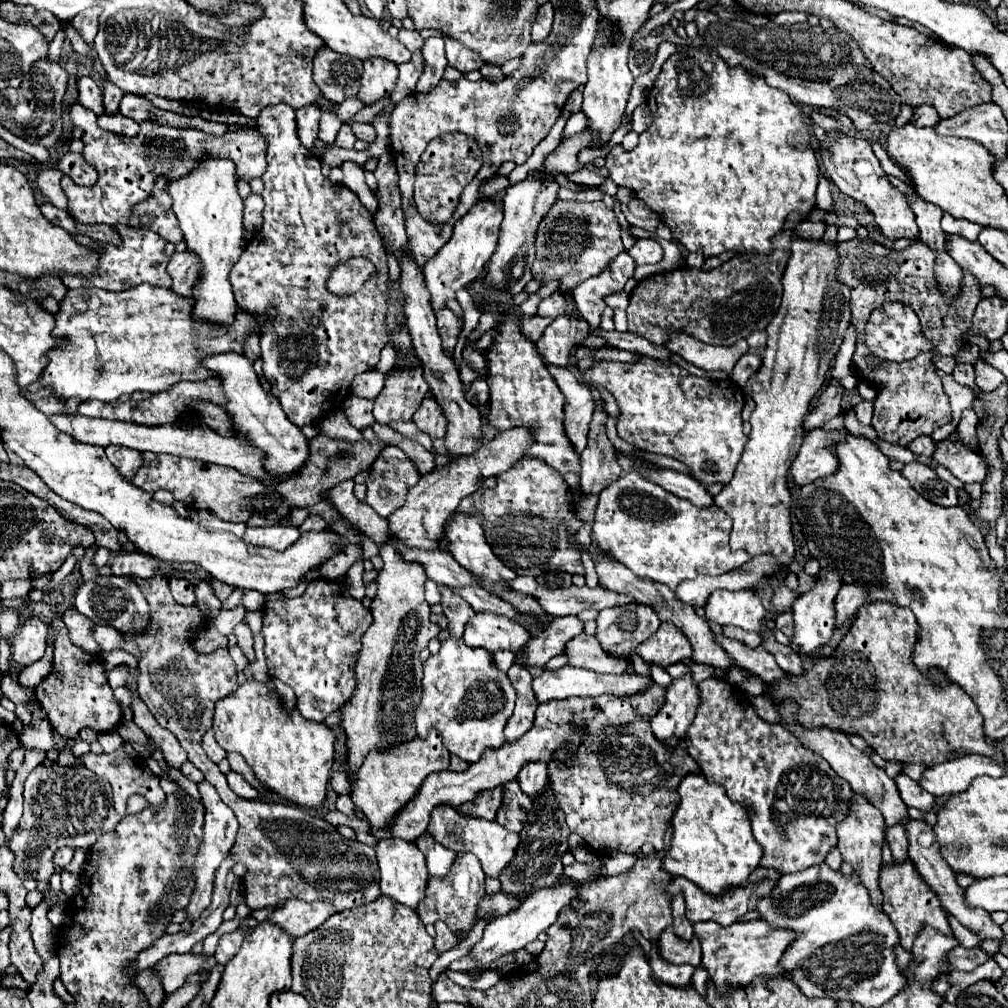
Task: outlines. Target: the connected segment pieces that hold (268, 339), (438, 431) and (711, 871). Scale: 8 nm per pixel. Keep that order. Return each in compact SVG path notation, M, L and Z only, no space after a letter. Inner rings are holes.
M289 105L265 107L257 119L257 129L267 139L267 171L263 175L265 189L265 209L263 225L259 233L247 243L239 261L229 273L229 283L235 289L235 301L241 309L247 311L275 311L277 323L265 325L261 333L261 357L263 357L263 375L271 385L271 393L279 399L281 407L289 421L297 427L311 425L313 419L321 415L331 415L343 407L343 401L349 397L349 385L355 375L373 369L379 363L381 349L389 343L389 333L385 333L385 313L387 313L387 253L381 247L377 237L373 215L363 207L359 197L345 185L327 185L321 163L317 157L311 157L311 151L305 149L297 137L295 111ZM351 257L367 257L375 267L377 275L371 281L371 289L361 289L353 297L335 297L325 289L325 281L335 265ZM313 317L319 317L319 325L311 323Z
M429 393L429 397L425 397L425 401L421 403L419 411L413 415L413 423L425 431L431 439L441 439L447 433L447 421L443 415L443 409L437 405L433 393Z
M689 773L679 785L681 803L673 815L673 843L663 859L663 869L673 877L685 877L699 885L705 893L721 893L727 887L749 883L749 875L759 867L763 857L751 833L747 809L731 801L725 789L709 783L703 775Z

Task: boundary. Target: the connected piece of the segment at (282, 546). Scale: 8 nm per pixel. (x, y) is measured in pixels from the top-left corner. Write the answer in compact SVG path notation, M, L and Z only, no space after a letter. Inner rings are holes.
M269 525L269 527L249 527L243 535L243 541L257 547L271 547L275 551L285 551L299 539L297 527L283 527L283 525Z

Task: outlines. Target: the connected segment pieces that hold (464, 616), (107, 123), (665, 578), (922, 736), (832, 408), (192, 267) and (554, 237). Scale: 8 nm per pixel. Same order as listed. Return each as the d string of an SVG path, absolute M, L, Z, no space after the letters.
M441 587L441 605L443 605L443 613L449 619L451 637L461 637L465 623L475 613L473 607L465 599L455 595L451 589L447 589L447 587Z
M117 113L117 115L99 115L97 125L105 131L125 135L125 137L137 137L139 135L139 125L133 123L129 117L121 117L121 113Z
M625 473L599 493L591 537L639 577L675 589L681 581L695 579L699 573L723 575L748 562L745 550L731 553L729 533L731 521L719 507L697 509L691 501L661 489L639 473Z
M871 601L857 611L855 621L851 623L847 635L841 639L831 657L815 663L809 671L803 671L801 677L789 675L791 681L771 683L773 697L789 697L791 701L797 701L797 721L801 721L801 725L805 725L807 729L825 727L859 735L885 761L923 763L927 767L933 767L945 759L951 759L953 751L957 751L959 755L981 753L1001 761L1003 753L985 743L983 721L977 705L969 697L965 697L963 689L949 683L935 687L913 665L911 651L917 635L919 625L911 609L901 609L887 601Z
M837 379L829 381L827 391L821 393L817 405L809 411L809 415L805 417L805 429L817 429L823 423L827 423L831 417L835 417L841 411L841 395L843 395L843 385Z
M189 249L181 253L173 253L169 261L169 275L173 277L171 289L185 297L191 295L193 281L197 281L197 269L201 269L201 265L197 265L197 257L193 257Z
M557 201L545 221L541 221L535 249L537 259L533 263L533 277L543 279L543 283L559 279L561 291L573 291L581 281L599 275L613 261L613 257L623 251L621 225L603 201Z

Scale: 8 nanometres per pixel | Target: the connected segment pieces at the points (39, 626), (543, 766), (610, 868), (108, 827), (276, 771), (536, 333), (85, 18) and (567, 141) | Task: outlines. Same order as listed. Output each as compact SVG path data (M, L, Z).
M25 619L23 625L17 629L13 639L13 661L19 667L29 667L45 655L45 633L47 627L41 619Z
M529 761L529 765L525 765L525 769L521 769L521 773L517 773L517 783L521 785L521 789L525 789L525 793L529 797L533 797L541 789L545 789L545 785L549 783L547 781L547 763Z
M611 853L609 857L603 859L603 865L605 865L605 871L607 875L619 875L619 873L625 873L633 867L633 863L637 861L635 855L625 855L625 853Z
M83 765L73 767L35 767L27 777L27 793L23 817L15 835L9 841L11 853L15 853L13 871L21 879L49 881L53 875L53 855L59 847L69 845L73 849L91 849L97 837L105 831L113 831L121 817L113 809L113 795L109 783Z
M255 679L245 681L235 693L217 701L213 733L225 751L241 753L257 779L277 797L313 809L325 801L333 767L335 733L325 723L301 717L297 709L283 709L281 695L265 683Z
M535 315L535 317L529 317L529 319L523 319L521 321L521 331L531 339L531 341L537 341L541 335L543 335L543 331L545 331L545 327L551 323L551 319L549 317L539 317L539 315Z
M89 7L71 19L71 25L83 35L83 39L91 47L93 47L93 39L97 35L97 27L99 27L99 15L101 15L101 7Z
M585 131L571 135L571 137L563 137L559 147L545 159L543 165L549 171L557 171L557 173L565 173L565 175L576 172L579 168L577 153L593 143L591 137L593 137L593 133L585 133Z

